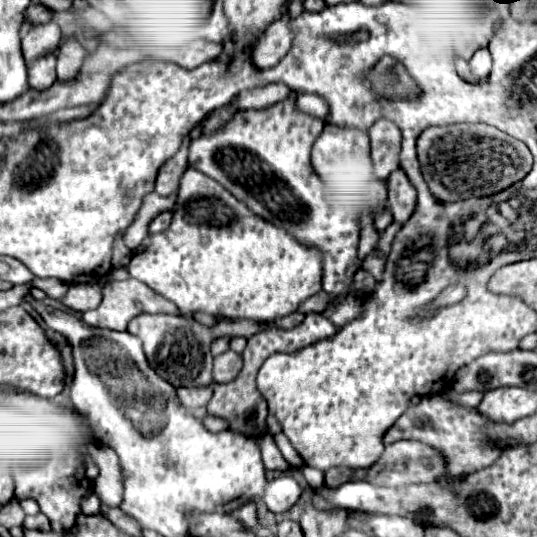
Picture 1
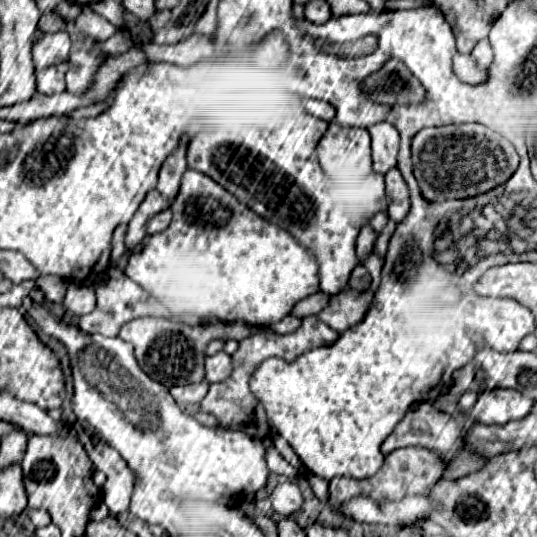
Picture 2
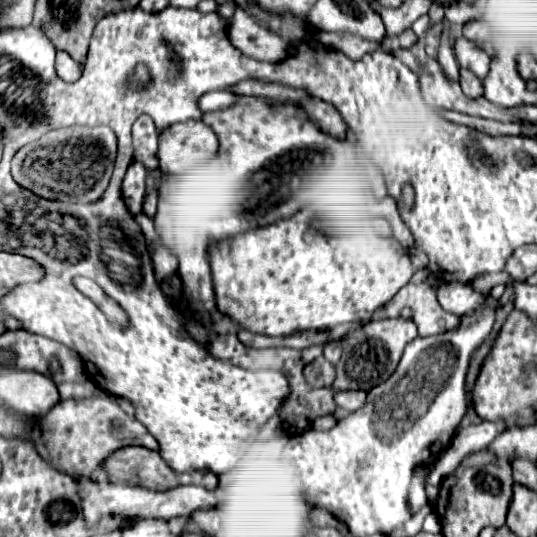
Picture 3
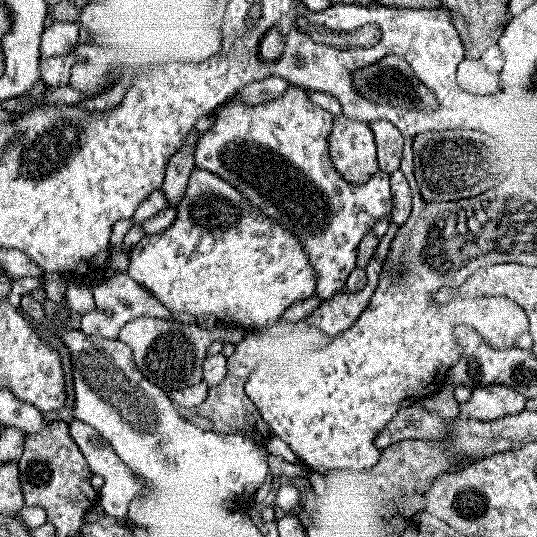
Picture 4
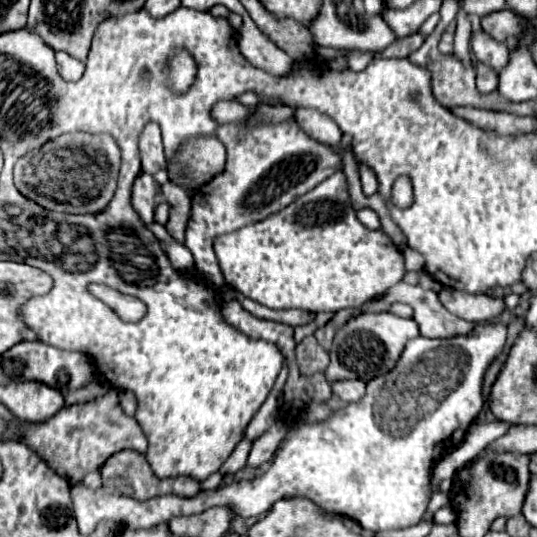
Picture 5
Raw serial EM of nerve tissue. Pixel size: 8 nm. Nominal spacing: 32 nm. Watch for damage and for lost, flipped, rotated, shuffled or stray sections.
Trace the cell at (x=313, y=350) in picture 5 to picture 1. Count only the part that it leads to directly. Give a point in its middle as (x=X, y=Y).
(x=223, y=370)

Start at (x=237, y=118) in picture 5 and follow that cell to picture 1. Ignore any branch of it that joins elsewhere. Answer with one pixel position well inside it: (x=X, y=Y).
(x=312, y=105)

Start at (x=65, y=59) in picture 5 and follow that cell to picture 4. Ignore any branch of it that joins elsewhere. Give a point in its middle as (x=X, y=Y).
(x=493, y=62)

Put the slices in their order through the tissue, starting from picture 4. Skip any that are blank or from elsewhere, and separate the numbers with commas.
4, 2, 1, 3, 5

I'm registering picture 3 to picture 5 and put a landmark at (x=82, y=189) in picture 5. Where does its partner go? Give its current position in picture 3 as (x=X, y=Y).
(x=79, y=180)

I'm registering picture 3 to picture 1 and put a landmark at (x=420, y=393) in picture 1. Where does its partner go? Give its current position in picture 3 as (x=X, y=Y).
(x=118, y=396)

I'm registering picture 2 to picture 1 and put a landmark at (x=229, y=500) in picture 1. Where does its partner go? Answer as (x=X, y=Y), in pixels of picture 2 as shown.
(x=230, y=494)

